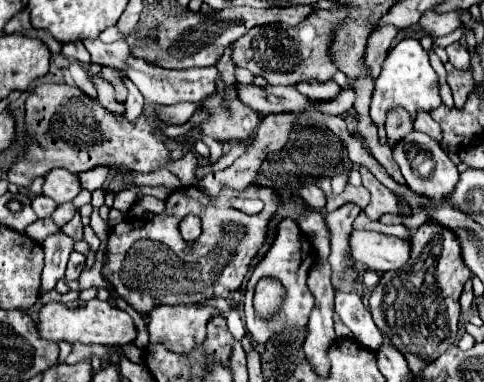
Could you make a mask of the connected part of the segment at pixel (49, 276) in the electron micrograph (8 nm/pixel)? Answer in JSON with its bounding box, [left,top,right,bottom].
[39,230,75,294]

